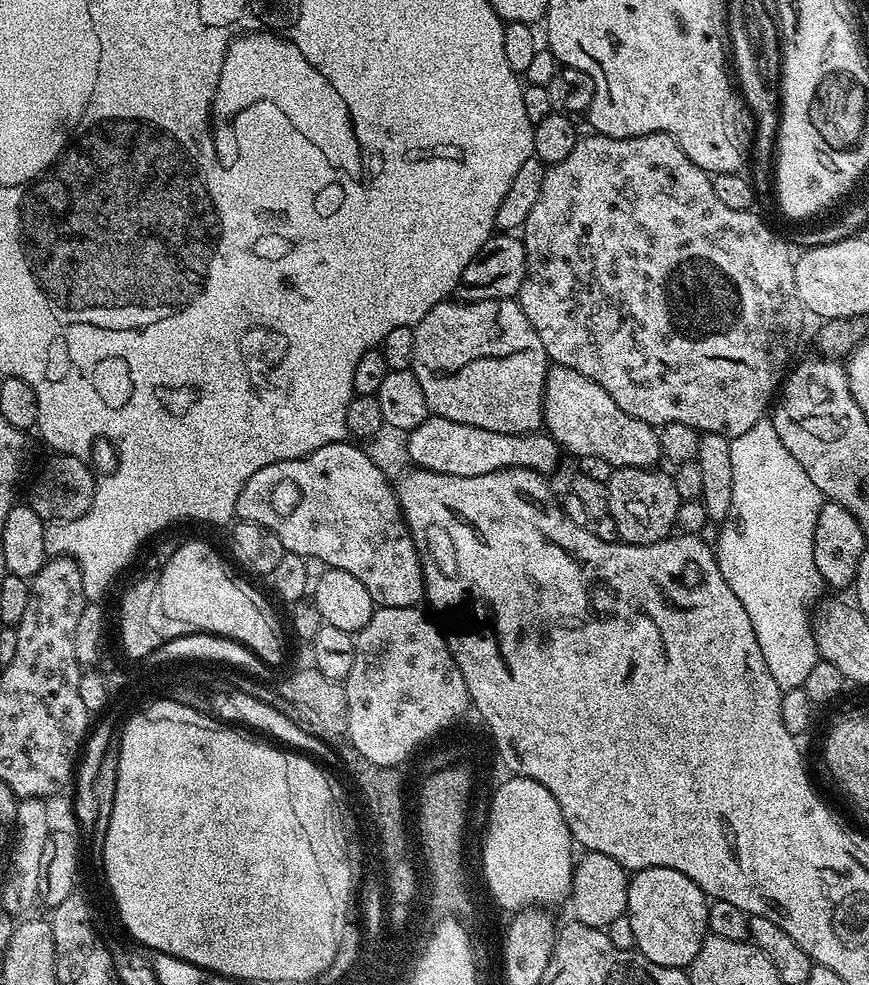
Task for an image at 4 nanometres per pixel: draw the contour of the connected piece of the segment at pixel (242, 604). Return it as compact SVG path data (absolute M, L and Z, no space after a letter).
M188 540L180 544L168 556L164 569L158 572L161 584L162 612L165 621L173 620L179 624L196 626L198 633L212 633L224 636L226 639L236 640L250 649L258 659L268 666L280 664L284 660L284 644L280 641L280 624L271 620L264 613L264 608L228 573L224 560L204 540Z

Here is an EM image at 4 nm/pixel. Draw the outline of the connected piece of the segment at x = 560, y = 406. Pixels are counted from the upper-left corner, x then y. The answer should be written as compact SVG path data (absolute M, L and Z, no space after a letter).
M561 364L548 370L543 427L565 453L573 452L576 458L606 458L613 468L650 468L662 460L660 437L653 425L626 414L626 410L598 386L598 382Z

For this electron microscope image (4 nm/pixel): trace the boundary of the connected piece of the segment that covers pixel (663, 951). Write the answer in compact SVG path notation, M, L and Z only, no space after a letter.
M639 869L628 881L626 913L634 929L635 951L658 966L687 969L694 962L704 937L709 935L709 903L704 891L678 870Z

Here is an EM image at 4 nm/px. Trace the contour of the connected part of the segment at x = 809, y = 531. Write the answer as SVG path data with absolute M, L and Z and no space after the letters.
M771 419L754 422L746 434L731 437L730 466L734 470L734 495L730 498L728 517L719 521L720 533L714 540L714 551L718 570L726 578L726 586L738 594L738 602L754 626L754 638L762 649L766 670L778 682L781 690L803 688L810 670L814 670L818 653L816 638L812 630L813 612L825 591L826 585L818 566L814 564L814 526L818 522L820 508L826 502L818 486L810 482L806 470L798 466L794 454L782 446L778 430L774 430Z

